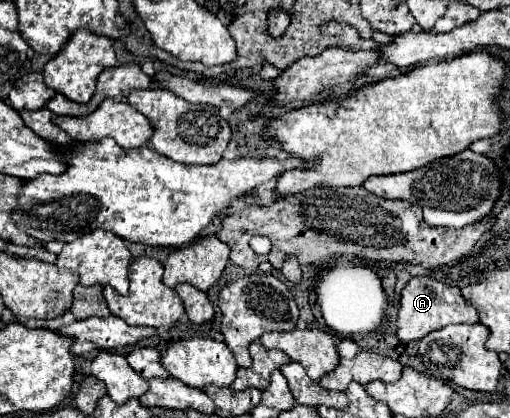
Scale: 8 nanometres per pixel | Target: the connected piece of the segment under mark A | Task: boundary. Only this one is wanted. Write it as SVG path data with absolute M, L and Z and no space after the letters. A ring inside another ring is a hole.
M414 277L402 289L400 311L398 311L398 337L402 341L422 339L424 335L440 327L446 327L450 323L478 323L478 321L480 319L476 309L470 303L466 303L458 287L450 287L432 277Z

